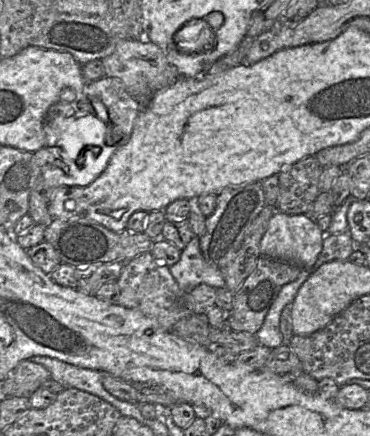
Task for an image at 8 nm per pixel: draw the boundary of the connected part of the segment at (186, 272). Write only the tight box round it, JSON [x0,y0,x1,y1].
[169,236,225,294]

